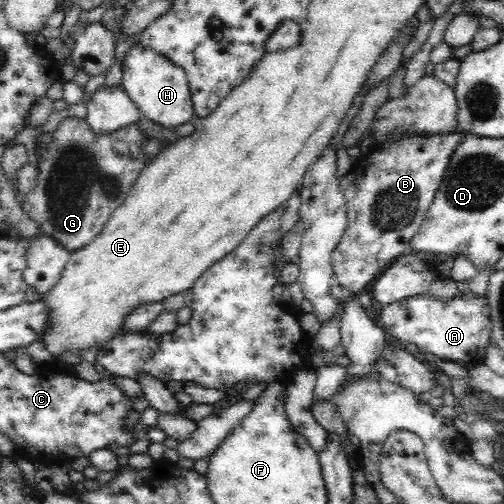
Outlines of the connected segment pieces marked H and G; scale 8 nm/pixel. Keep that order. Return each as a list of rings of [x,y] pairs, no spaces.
[[[135,44],[128,48],[128,52],[122,58],[120,85],[141,115],[164,128],[174,129],[181,126],[190,122],[194,115],[185,70],[159,54],[155,48],[143,44]]]
[[[76,117],[66,118],[60,122],[52,136],[46,151],[38,158],[36,188],[32,188],[32,192],[21,200],[24,209],[38,223],[43,234],[66,252],[72,253],[88,246],[102,232],[116,207],[124,204],[132,183],[146,166],[139,152],[139,146],[147,136],[140,130],[138,124],[133,123],[120,128],[112,135],[98,137],[92,133],[85,119]]]

